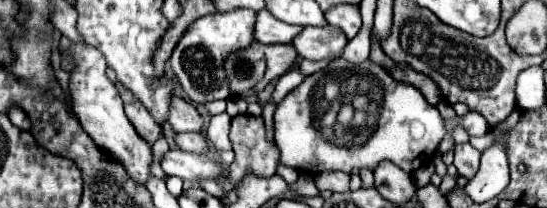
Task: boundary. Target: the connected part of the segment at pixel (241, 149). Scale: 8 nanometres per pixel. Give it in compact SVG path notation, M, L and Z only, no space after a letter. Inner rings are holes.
M237 115L231 121L231 145L235 151L235 161L225 173L225 181L229 187L237 187L247 175L255 177L273 177L277 173L277 165L281 159L281 153L275 145L275 141L267 141L267 131L265 131L265 121L263 117L253 117L253 115Z

